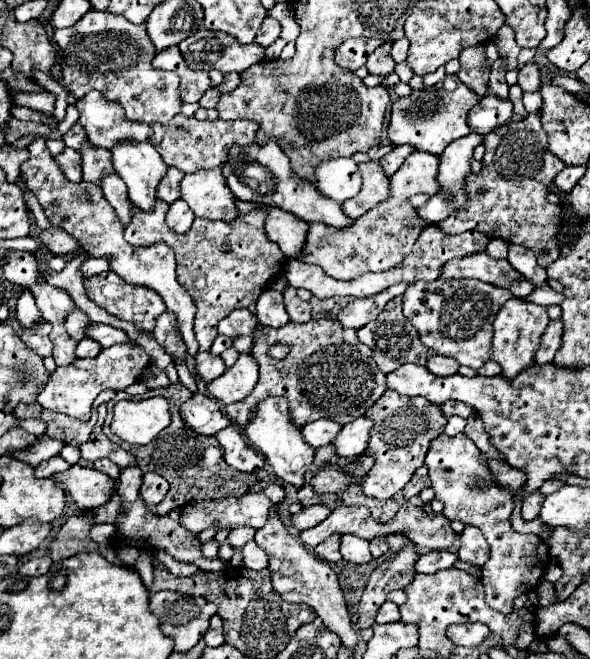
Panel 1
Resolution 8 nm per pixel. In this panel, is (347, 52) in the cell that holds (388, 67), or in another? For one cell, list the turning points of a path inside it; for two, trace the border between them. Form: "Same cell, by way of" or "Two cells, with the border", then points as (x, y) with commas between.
Two cells, with the border (366, 66), (368, 57), (376, 49), (378, 49), (380, 45), (383, 45), (385, 42)

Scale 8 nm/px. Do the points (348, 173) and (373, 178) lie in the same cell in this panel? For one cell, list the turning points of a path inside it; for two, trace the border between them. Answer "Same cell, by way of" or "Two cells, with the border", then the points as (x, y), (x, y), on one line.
Two cells, with the border (341, 204), (344, 204), (344, 201), (348, 199), (356, 197), (362, 188), (363, 179), (361, 178), (359, 164)

